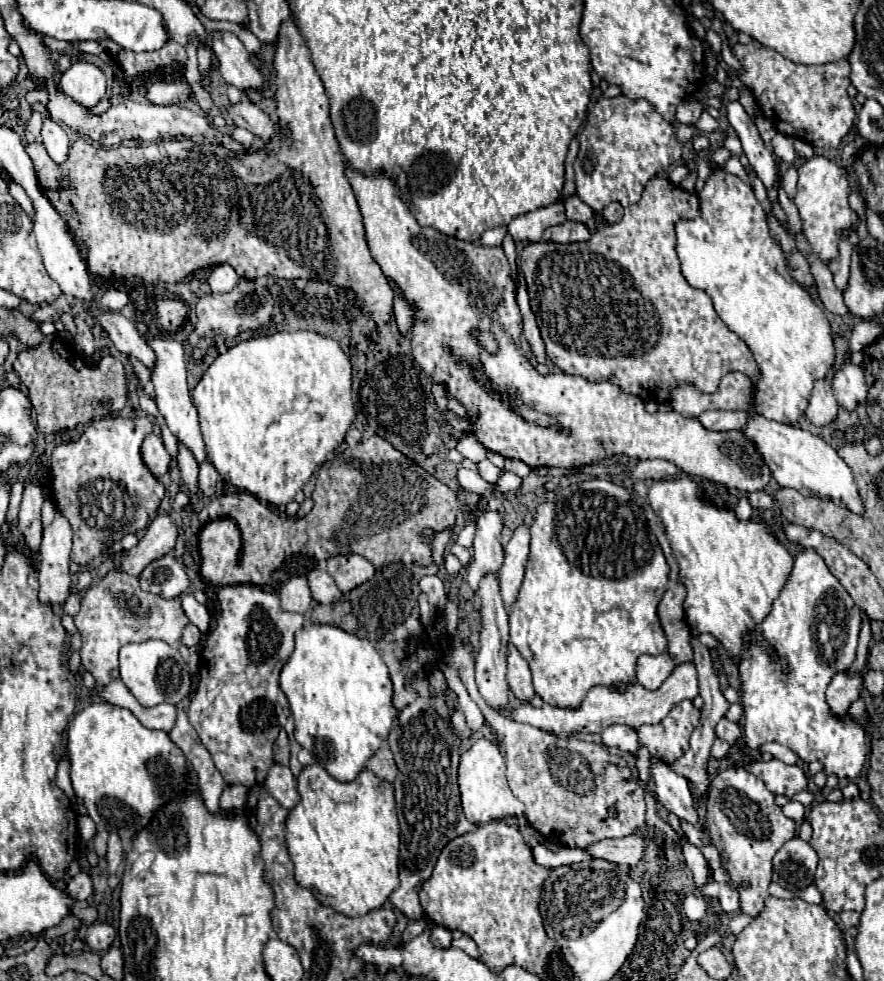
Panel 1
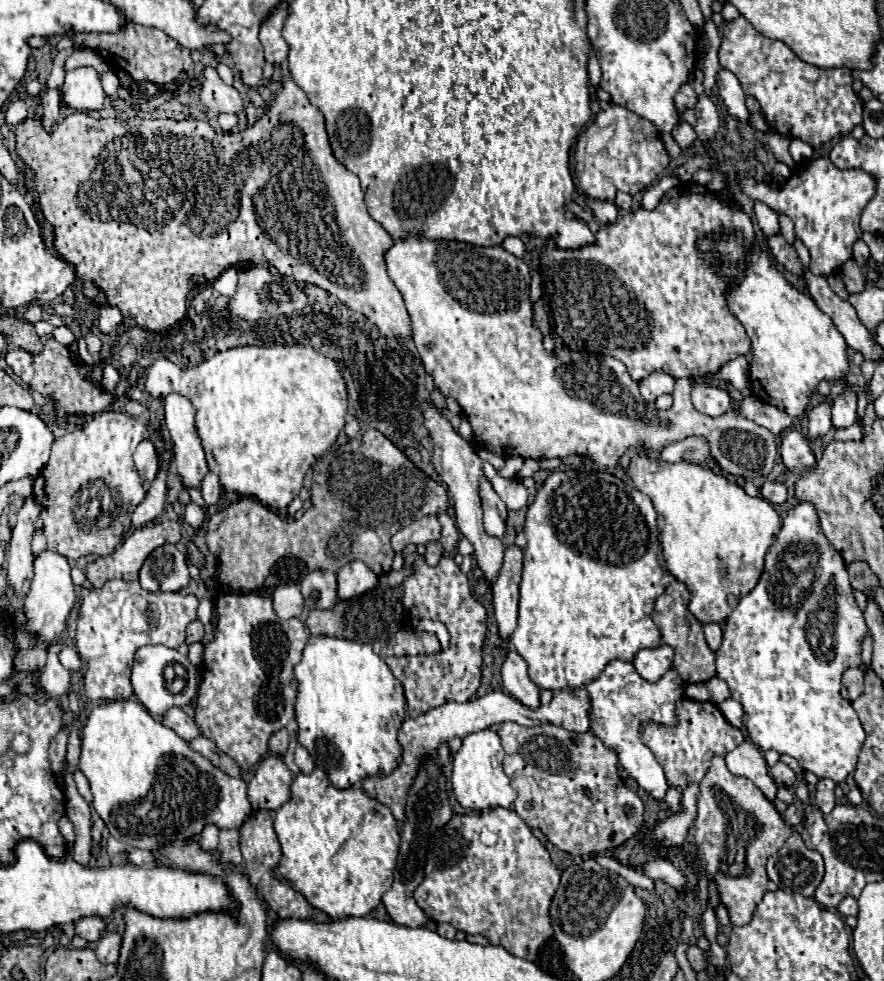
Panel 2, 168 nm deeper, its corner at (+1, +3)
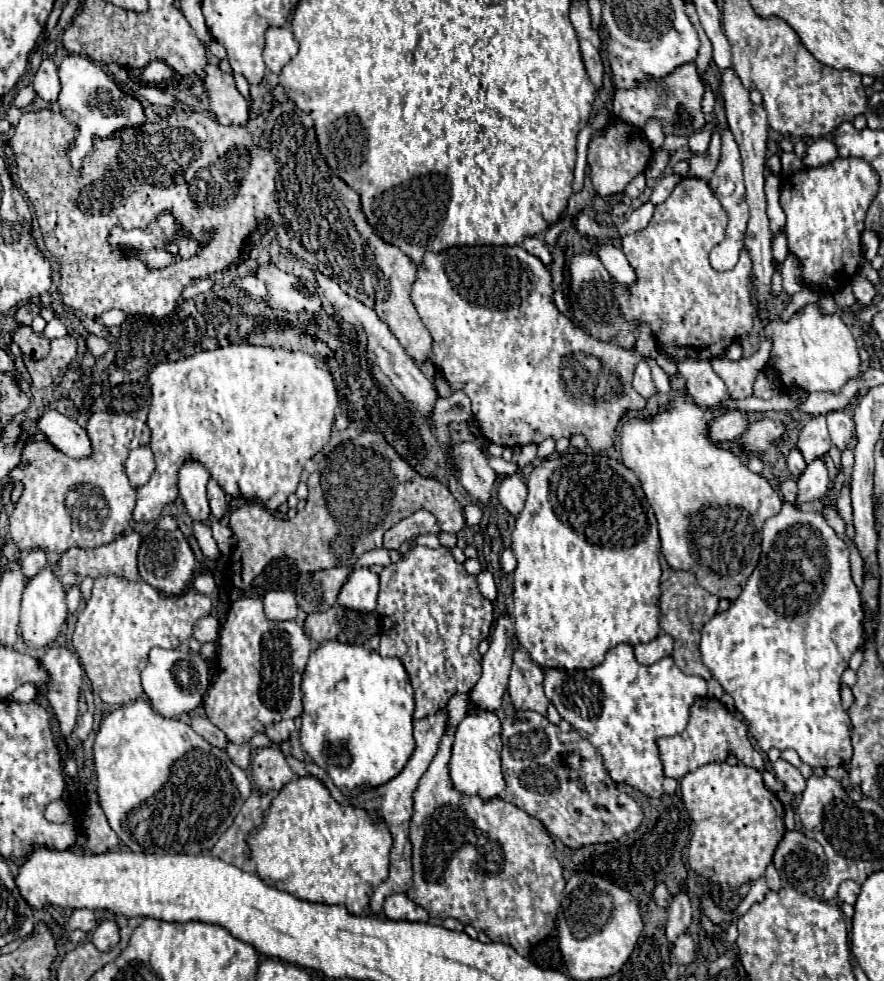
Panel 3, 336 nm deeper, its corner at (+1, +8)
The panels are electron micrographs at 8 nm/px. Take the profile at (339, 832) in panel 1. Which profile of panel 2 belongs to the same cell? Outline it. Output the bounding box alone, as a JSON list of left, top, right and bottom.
[274,768,400,918]

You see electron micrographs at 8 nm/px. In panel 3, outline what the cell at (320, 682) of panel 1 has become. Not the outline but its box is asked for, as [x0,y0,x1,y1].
[300,641,414,795]

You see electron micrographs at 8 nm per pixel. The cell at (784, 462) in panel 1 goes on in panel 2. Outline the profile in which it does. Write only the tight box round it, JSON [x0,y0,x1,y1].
[780,430,816,474]

